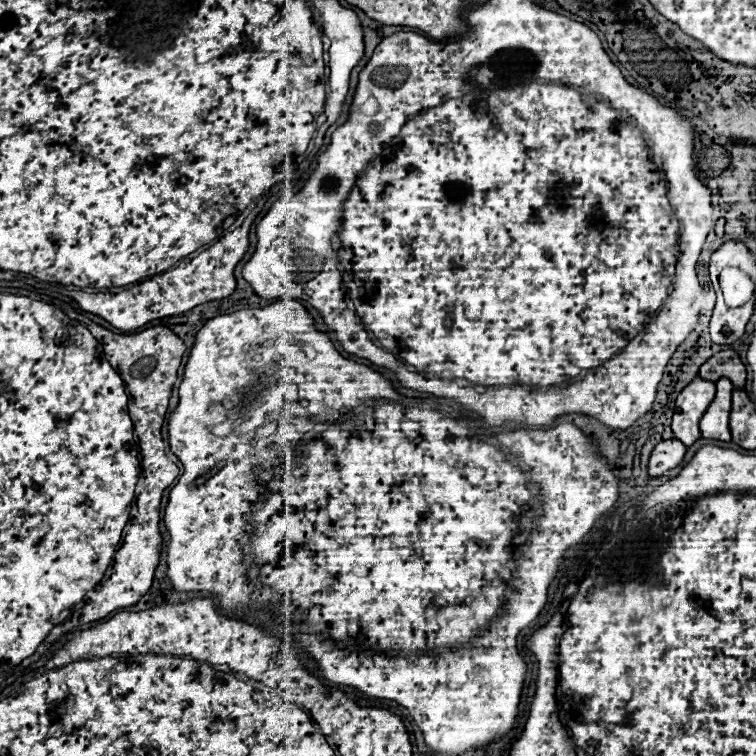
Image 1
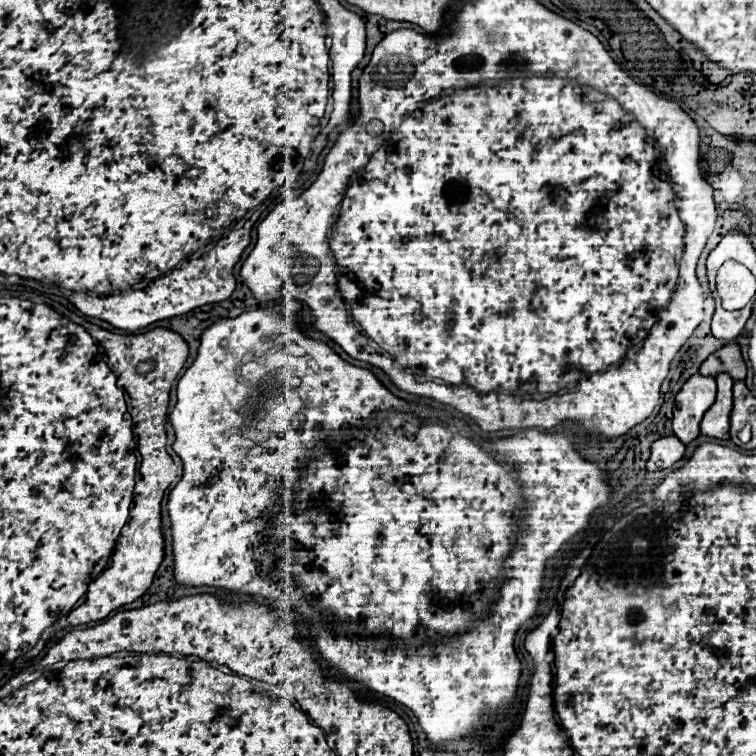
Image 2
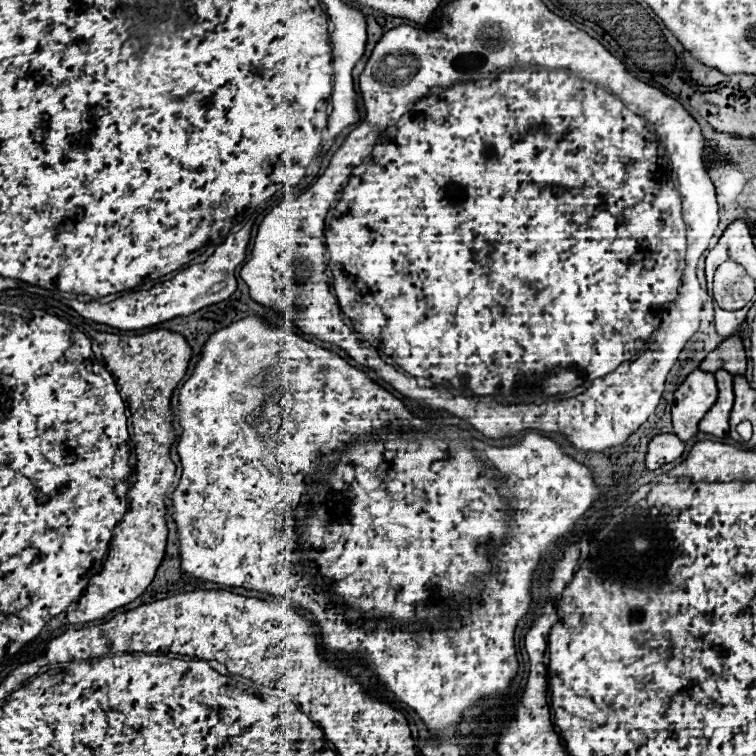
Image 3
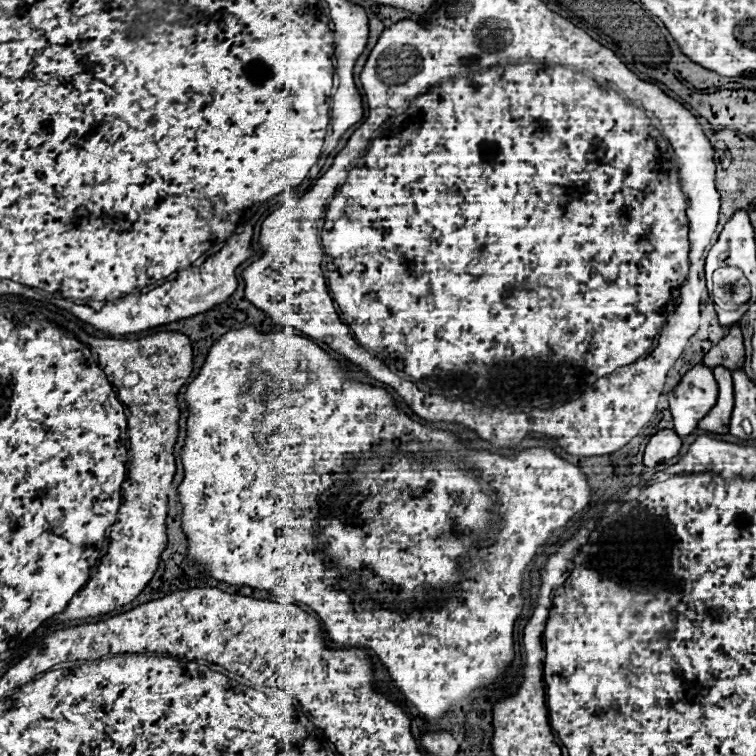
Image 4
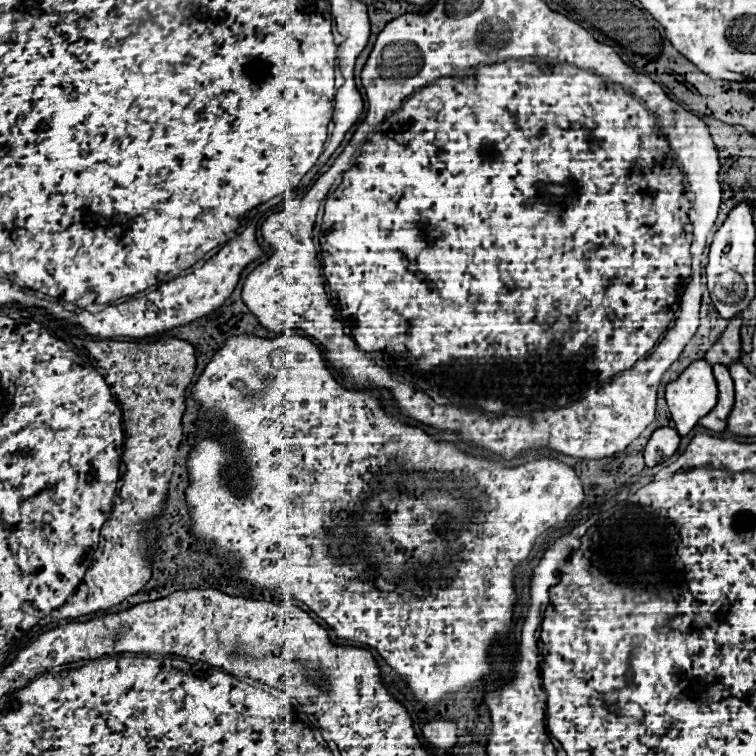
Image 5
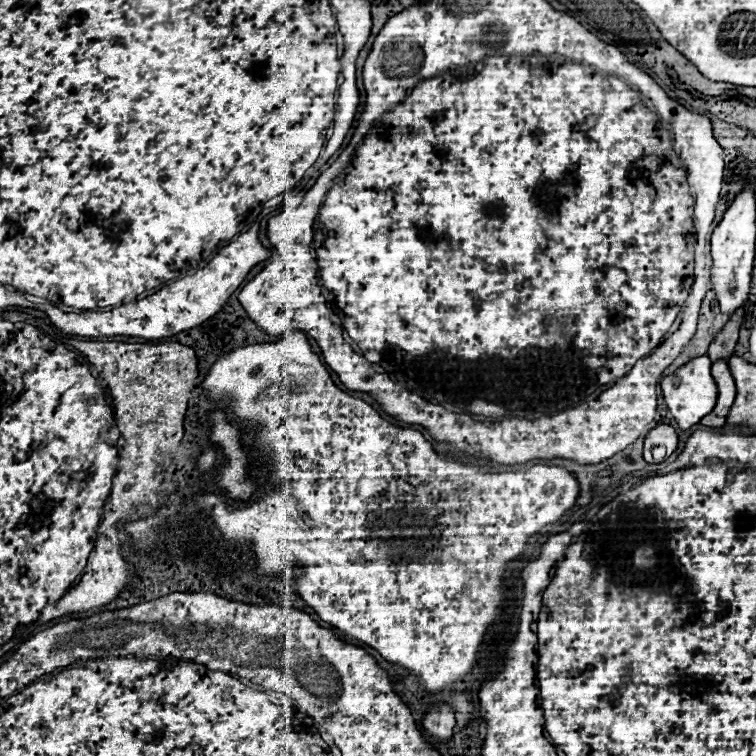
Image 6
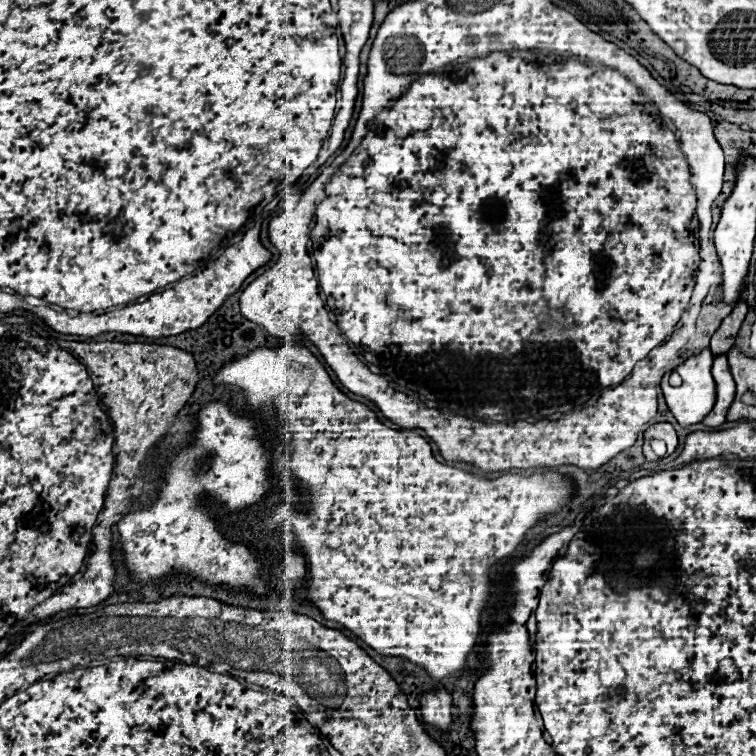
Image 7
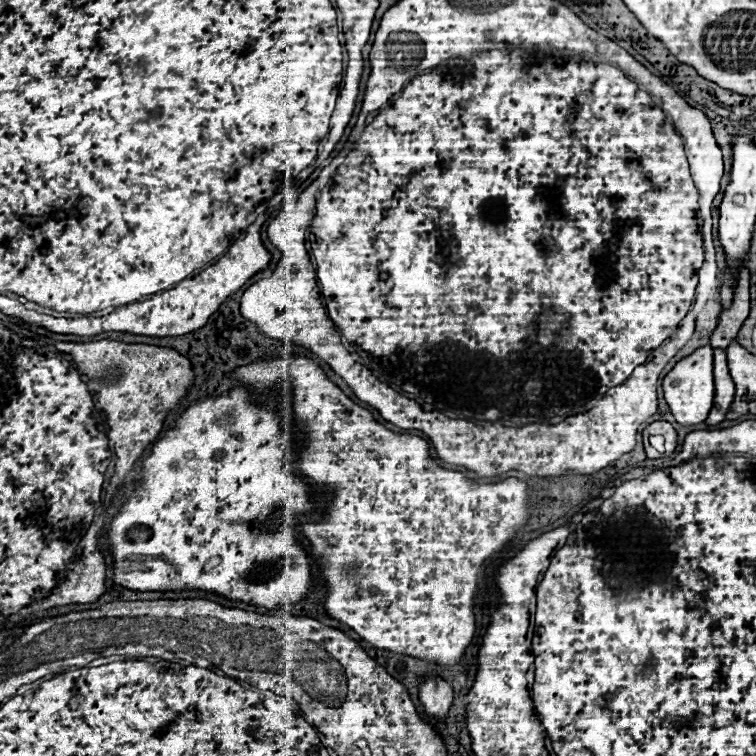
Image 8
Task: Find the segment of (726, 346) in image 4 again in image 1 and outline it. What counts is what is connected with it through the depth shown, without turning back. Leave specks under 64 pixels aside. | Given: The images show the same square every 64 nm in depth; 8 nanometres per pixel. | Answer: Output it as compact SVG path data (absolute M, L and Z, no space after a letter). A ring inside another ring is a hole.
M722 350L700 366L700 378L712 382L718 378L730 378L736 388L742 388L746 382L746 366L742 364L736 350Z

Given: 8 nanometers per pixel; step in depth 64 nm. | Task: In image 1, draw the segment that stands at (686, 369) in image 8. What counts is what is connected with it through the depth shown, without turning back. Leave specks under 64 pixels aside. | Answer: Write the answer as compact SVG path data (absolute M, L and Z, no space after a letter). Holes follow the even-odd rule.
M694 378L676 398L672 432L674 438L686 446L692 446L700 438L700 418L712 404L716 394L716 384L710 380Z

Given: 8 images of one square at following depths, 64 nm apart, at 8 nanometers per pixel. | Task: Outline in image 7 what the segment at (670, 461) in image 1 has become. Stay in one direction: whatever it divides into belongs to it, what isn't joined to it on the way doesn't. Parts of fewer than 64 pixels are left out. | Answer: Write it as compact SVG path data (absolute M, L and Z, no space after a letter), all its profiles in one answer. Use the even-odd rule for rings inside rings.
M658 422L658 424L652 424L646 432L644 432L644 454L646 454L646 460L658 460L658 456L652 452L652 448L650 448L650 440L652 438L660 438L660 440L664 440L666 442L666 446L668 446L668 456L676 450L676 446L678 446L678 436L676 436L676 432L674 432L674 428L672 428L672 424L668 424L668 422Z

